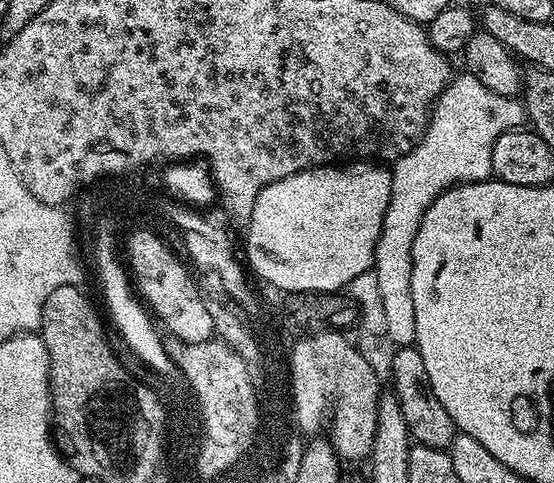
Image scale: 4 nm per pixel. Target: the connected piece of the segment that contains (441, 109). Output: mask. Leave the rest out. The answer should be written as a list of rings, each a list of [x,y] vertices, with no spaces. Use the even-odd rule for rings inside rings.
[[[457,75],[433,104],[428,130],[422,139],[407,156],[399,157],[391,165],[392,193],[382,234],[376,243],[374,271],[386,309],[384,336],[392,346],[412,346],[416,342],[416,311],[410,290],[412,247],[426,210],[447,188],[456,187],[456,160],[460,164],[472,164],[468,168],[472,175],[469,177],[491,177],[494,142],[498,142],[503,132],[521,127],[525,120],[524,105],[519,99],[494,94],[494,90],[488,90],[473,76]],[[448,132],[452,132],[449,140]]]

